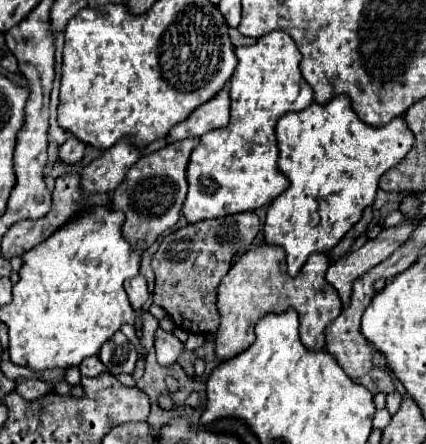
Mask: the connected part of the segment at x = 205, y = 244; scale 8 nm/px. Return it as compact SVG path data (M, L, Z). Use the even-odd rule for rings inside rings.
M243 212L243 214L231 214L223 218L189 224L167 234L153 256L153 272L155 272L153 302L167 310L167 314L171 316L177 328L183 328L187 332L197 332L197 334L213 334L219 328L219 320L221 320L217 312L217 284L229 272L233 260L249 246L249 240L255 240L259 230L261 230L261 222L257 214Z

